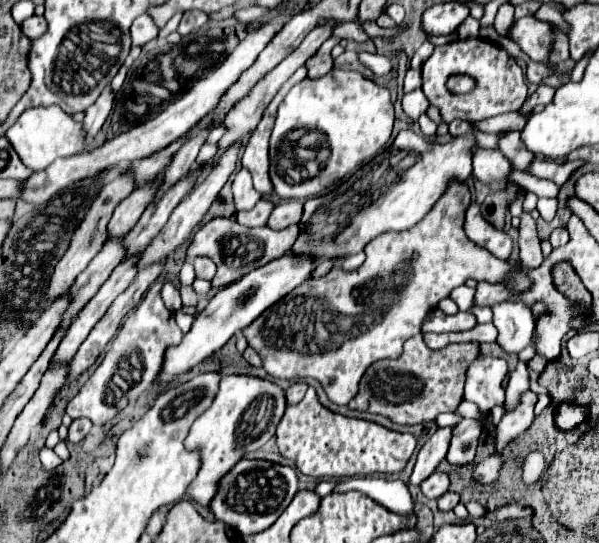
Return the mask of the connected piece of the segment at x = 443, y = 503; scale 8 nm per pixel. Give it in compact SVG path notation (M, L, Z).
M446 491L446 493L438 499L438 509L440 509L440 511L450 511L450 509L454 509L454 505L456 505L458 501L460 501L458 493Z

